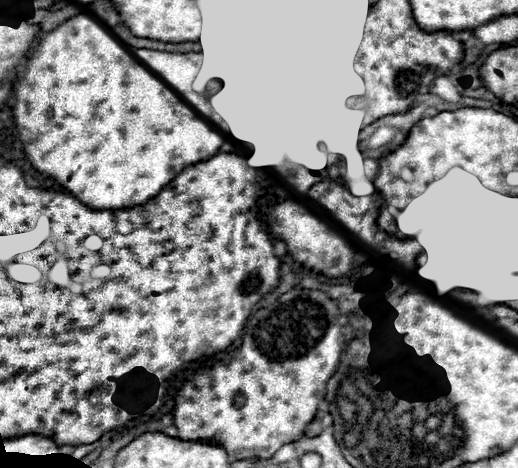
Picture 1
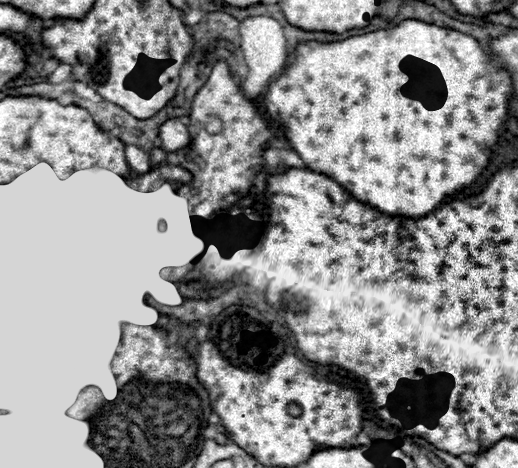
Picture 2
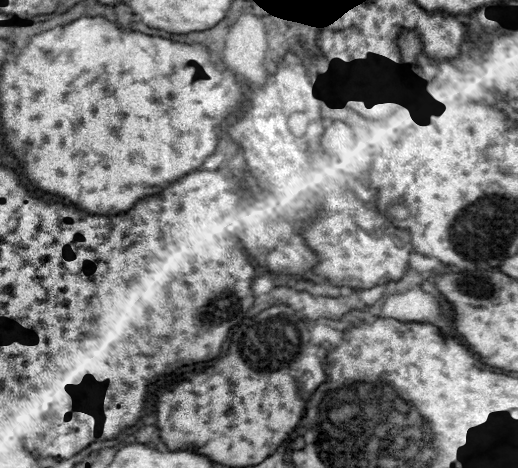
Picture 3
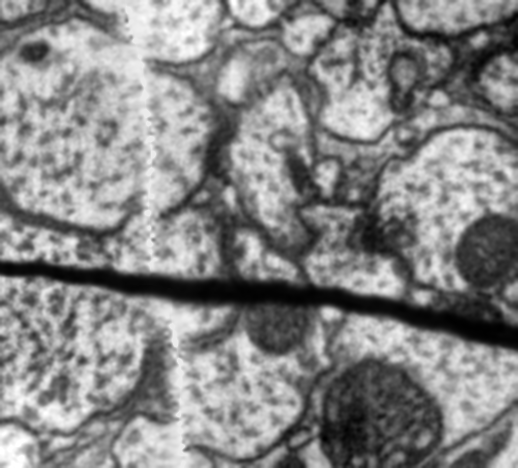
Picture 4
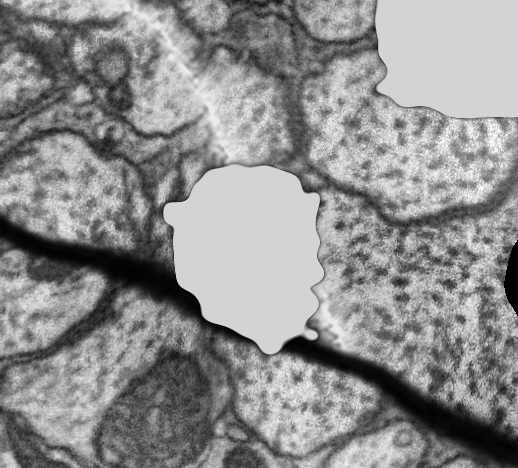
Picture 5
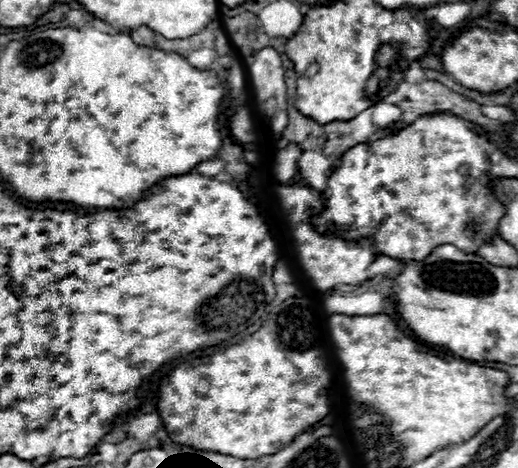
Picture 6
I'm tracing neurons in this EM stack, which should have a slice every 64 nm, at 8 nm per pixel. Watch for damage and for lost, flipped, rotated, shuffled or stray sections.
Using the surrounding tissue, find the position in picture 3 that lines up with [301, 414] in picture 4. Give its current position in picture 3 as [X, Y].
[293, 423]

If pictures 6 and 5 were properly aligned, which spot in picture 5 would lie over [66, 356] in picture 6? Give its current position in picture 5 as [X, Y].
[441, 383]

